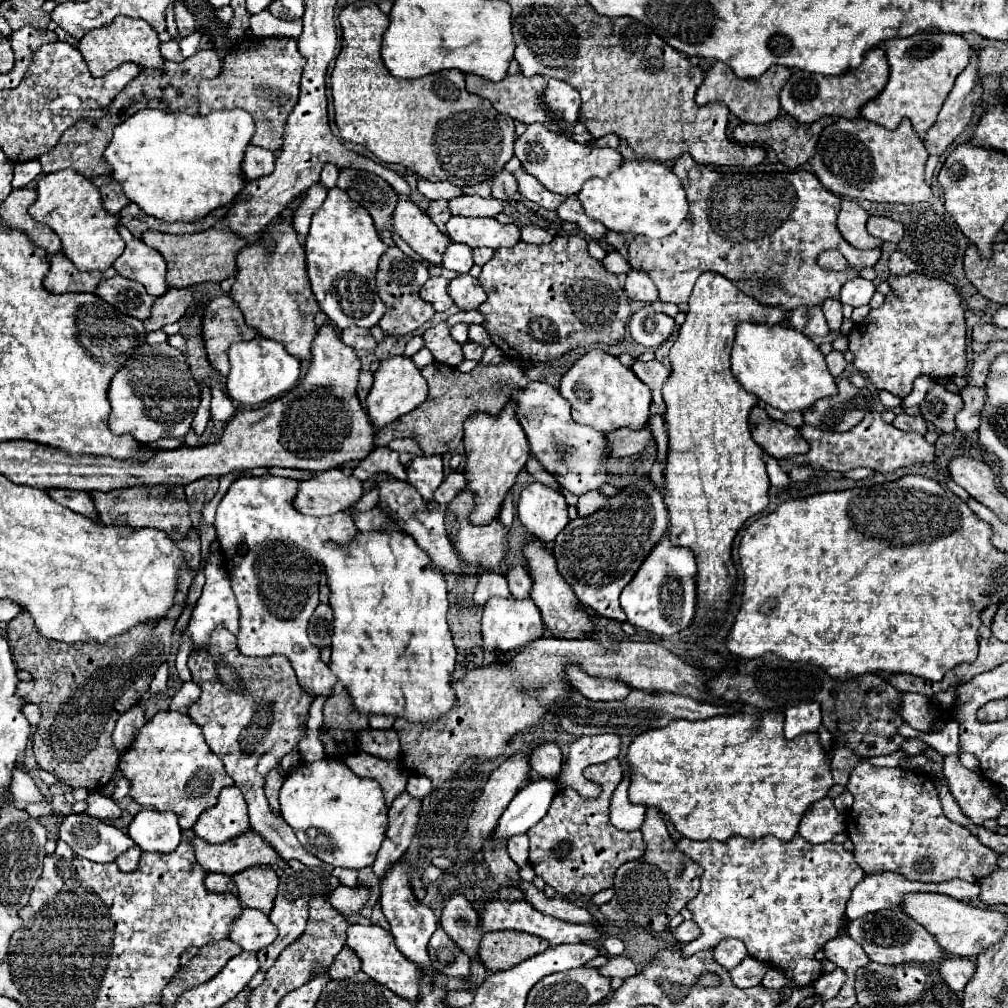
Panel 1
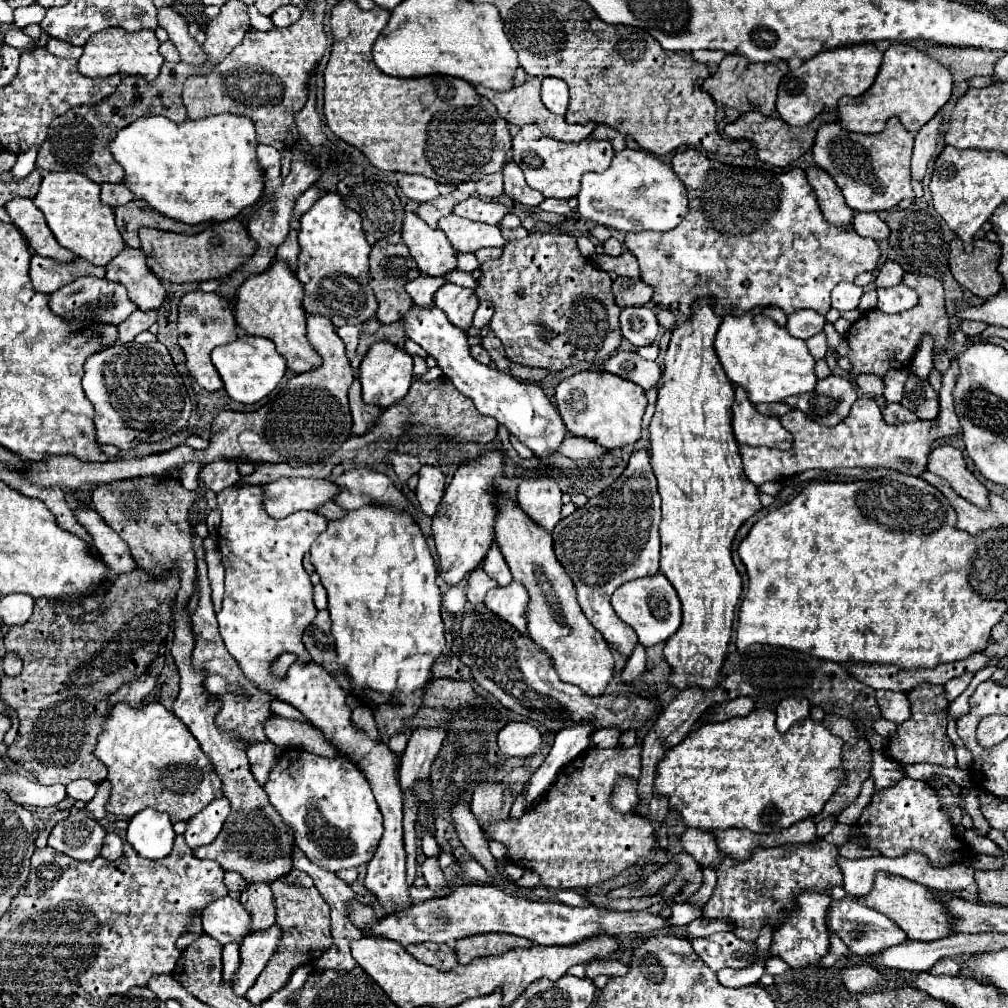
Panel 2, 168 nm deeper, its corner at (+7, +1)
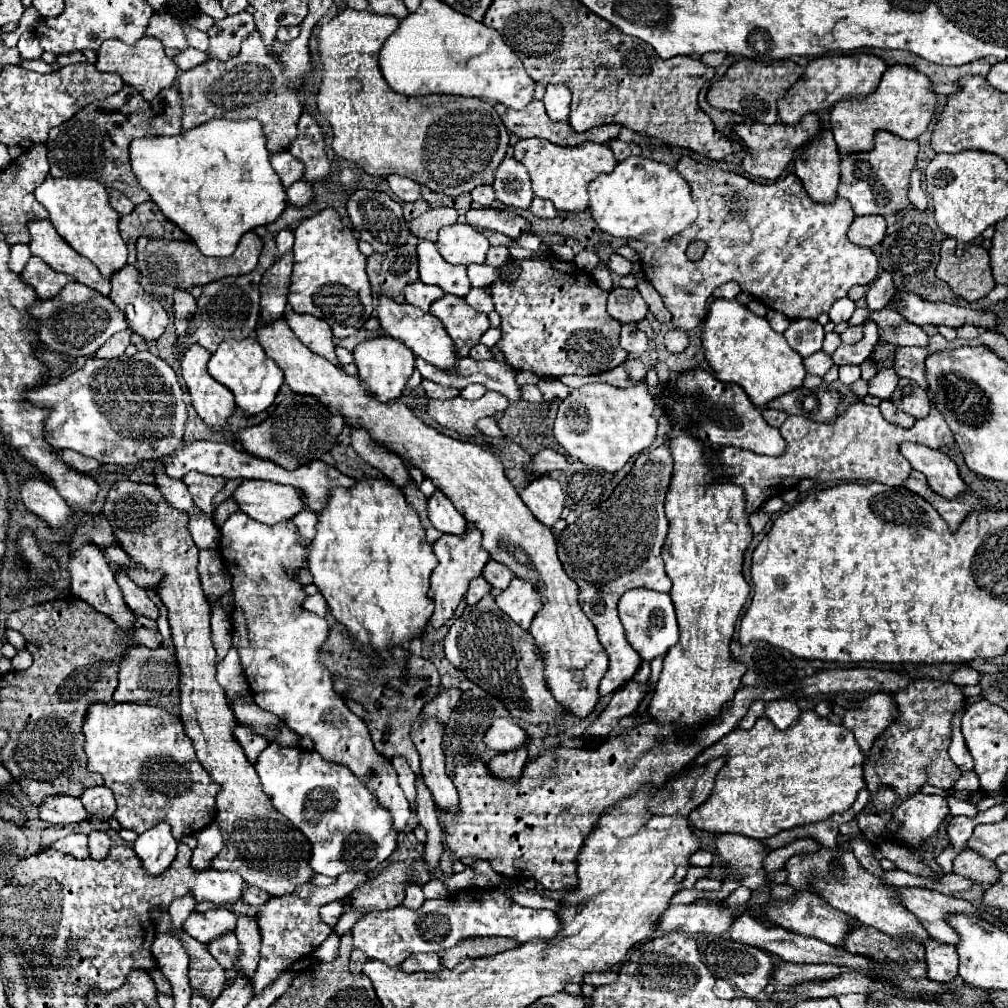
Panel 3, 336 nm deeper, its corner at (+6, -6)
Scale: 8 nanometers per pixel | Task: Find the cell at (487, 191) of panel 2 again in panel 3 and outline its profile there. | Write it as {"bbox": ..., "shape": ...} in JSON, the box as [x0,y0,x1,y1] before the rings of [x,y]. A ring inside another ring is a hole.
{"bbox":[471,185,495,207],"shape":[[[481,185],[481,187],[475,187],[471,193],[471,199],[481,205],[481,207],[489,207],[493,201],[495,201],[495,193],[493,193],[493,187],[491,185]]]}

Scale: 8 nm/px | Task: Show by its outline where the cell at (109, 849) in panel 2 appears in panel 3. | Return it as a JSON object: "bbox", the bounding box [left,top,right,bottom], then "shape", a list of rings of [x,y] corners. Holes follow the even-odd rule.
{"bbox":[89,831,111,859],"shape":[[[93,831],[89,833],[89,857],[91,859],[105,859],[107,851],[111,849],[111,839],[107,833],[101,831]]]}

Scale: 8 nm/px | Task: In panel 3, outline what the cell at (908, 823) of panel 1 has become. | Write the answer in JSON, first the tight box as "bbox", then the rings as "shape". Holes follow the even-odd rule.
{"bbox":[891,793,949,847],"shape":[[[917,793],[907,797],[895,811],[895,821],[891,823],[891,829],[895,839],[919,847],[923,839],[937,835],[937,829],[947,815],[949,815],[947,799],[939,795]]]}

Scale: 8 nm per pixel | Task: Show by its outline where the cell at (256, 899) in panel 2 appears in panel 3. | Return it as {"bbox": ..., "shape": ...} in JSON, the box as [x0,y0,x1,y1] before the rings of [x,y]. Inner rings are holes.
{"bbox":[235,915,261,981],"shape":[[[247,915],[239,917],[235,933],[239,939],[239,961],[235,963],[235,967],[239,975],[251,981],[259,963],[259,949],[261,949],[261,933],[257,927],[257,919]]]}

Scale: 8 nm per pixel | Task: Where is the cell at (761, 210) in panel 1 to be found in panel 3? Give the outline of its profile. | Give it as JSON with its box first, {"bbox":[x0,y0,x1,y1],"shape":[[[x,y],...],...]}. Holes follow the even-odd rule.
{"bbox":[629,157,879,331],"shape":[[[683,157],[677,163],[677,171],[693,185],[691,189],[699,203],[699,217],[695,223],[661,245],[647,245],[637,239],[629,241],[629,247],[641,255],[641,269],[661,295],[677,329],[691,331],[697,327],[707,315],[711,293],[727,281],[739,283],[745,293],[751,293],[769,309],[785,313],[789,319],[815,319],[819,313],[829,313],[831,305],[845,297],[853,285],[869,285],[877,279],[879,263],[873,251],[847,239],[847,227],[855,219],[855,213],[843,197],[837,195],[833,203],[817,203],[807,195],[795,173],[773,183],[755,183],[743,175],[727,173],[717,165],[705,165],[691,157]],[[695,239],[705,241],[707,251],[701,259],[691,261],[687,257],[687,247]]]}

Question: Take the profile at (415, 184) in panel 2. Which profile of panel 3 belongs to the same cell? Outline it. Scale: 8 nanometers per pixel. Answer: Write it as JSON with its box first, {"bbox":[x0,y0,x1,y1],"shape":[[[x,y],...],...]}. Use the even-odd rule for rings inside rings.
{"bbox":[387,175,421,201],"shape":[[[389,175],[387,177],[389,189],[399,197],[399,201],[417,201],[421,197],[421,185],[399,175]]]}

